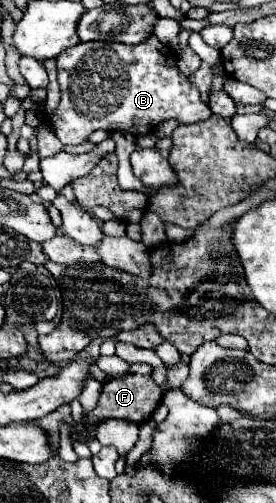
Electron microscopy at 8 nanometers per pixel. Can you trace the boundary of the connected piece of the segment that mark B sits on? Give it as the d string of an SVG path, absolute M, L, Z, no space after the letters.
M154 34L136 44L118 44L118 42L80 42L72 46L72 50L64 50L64 54L56 56L58 62L58 80L60 80L60 102L52 112L52 130L60 138L62 144L78 146L90 138L96 130L124 130L134 136L154 132L164 120L178 120L182 124L196 124L208 120L212 110L206 102L202 102L196 86L184 78L174 64L174 50L162 44Z

